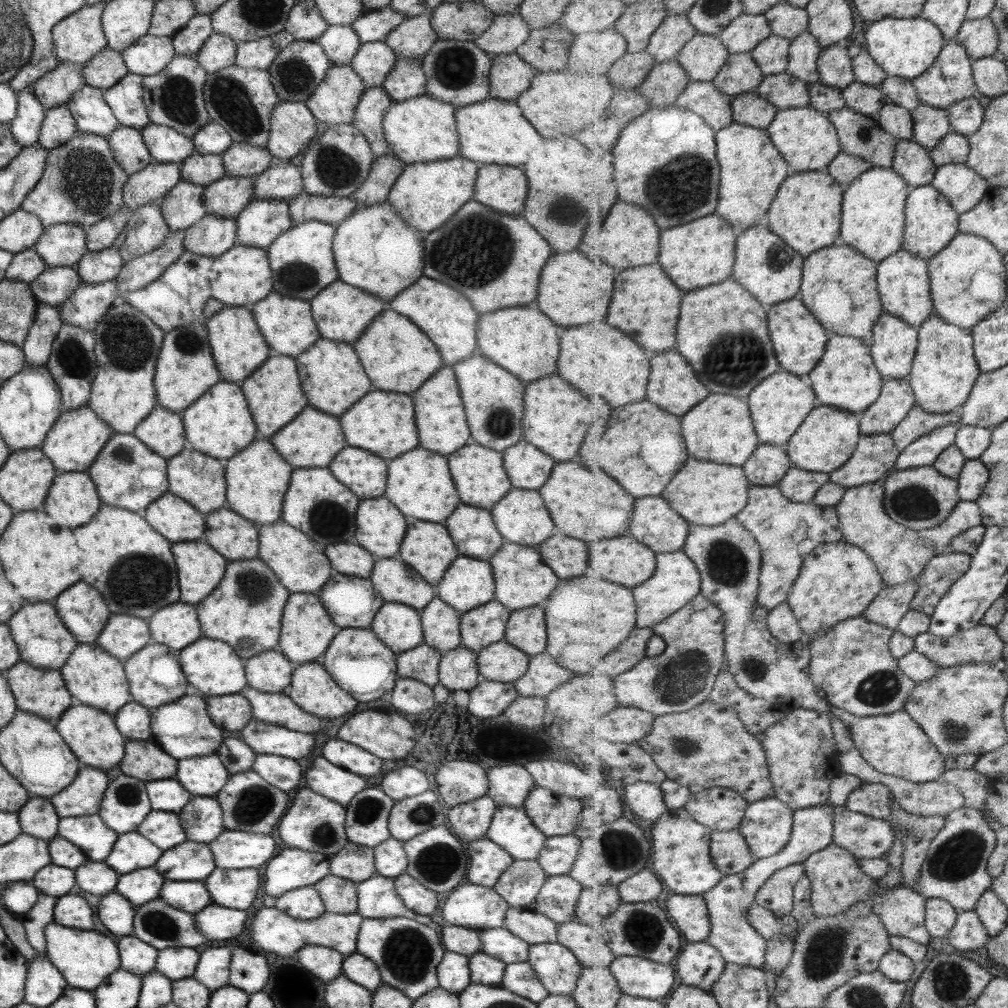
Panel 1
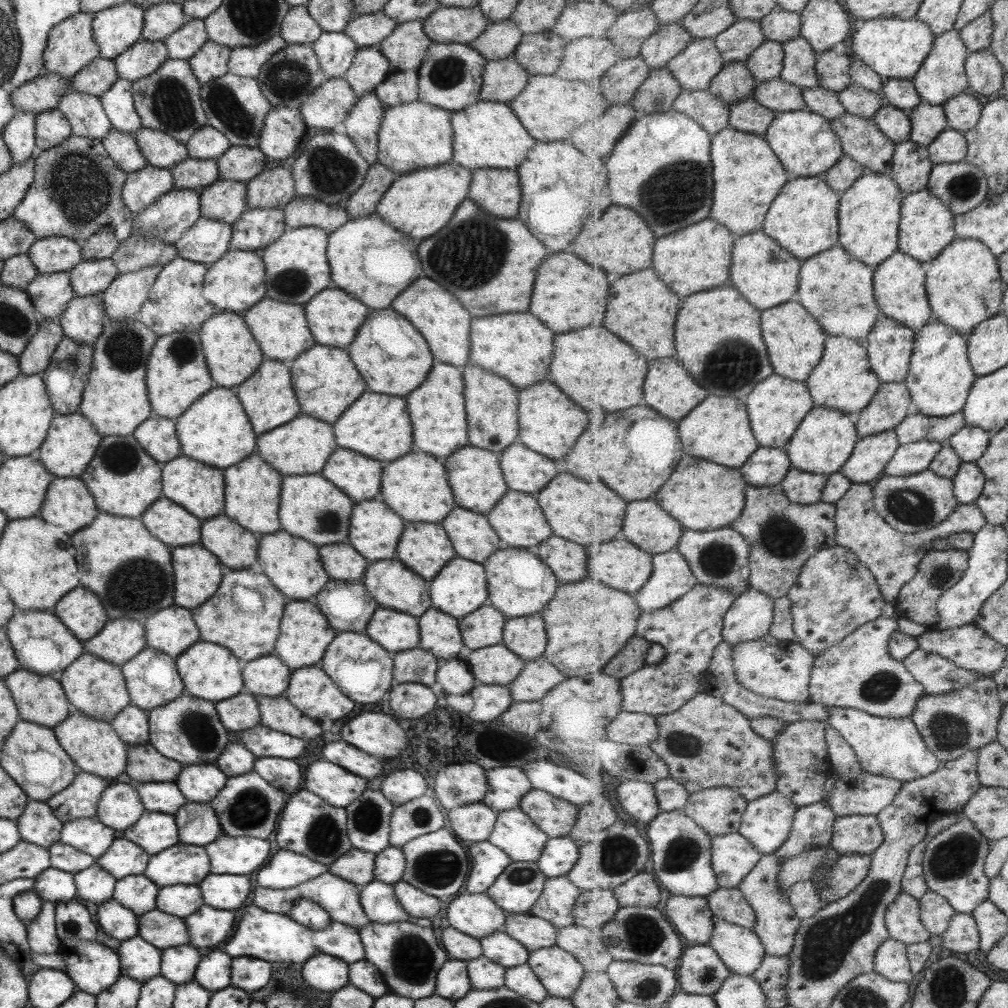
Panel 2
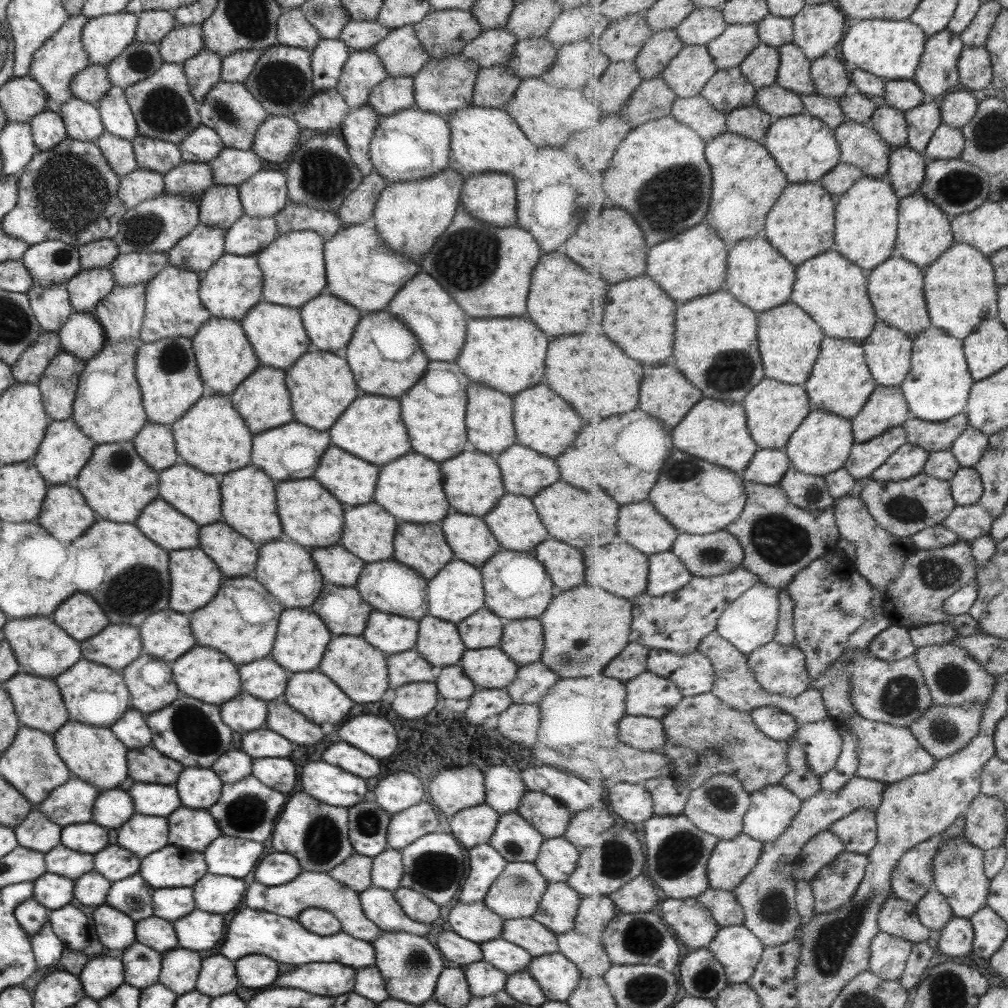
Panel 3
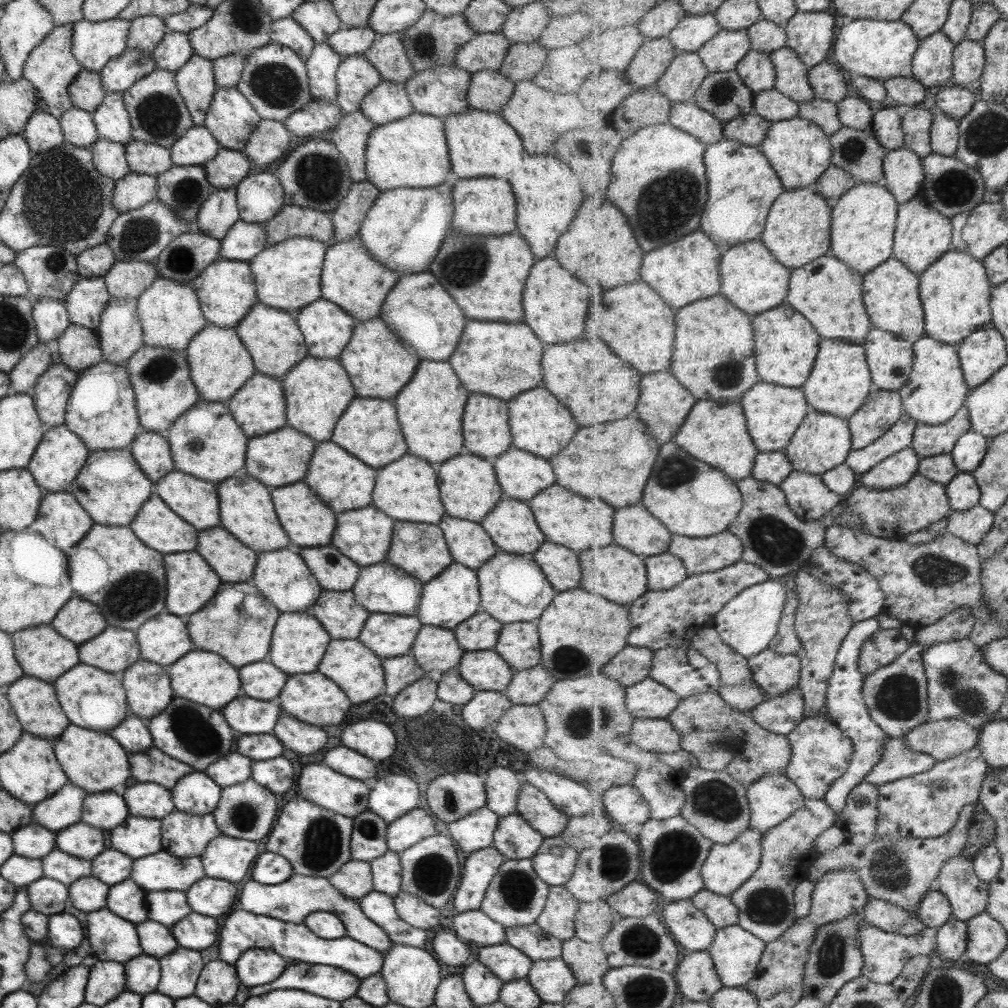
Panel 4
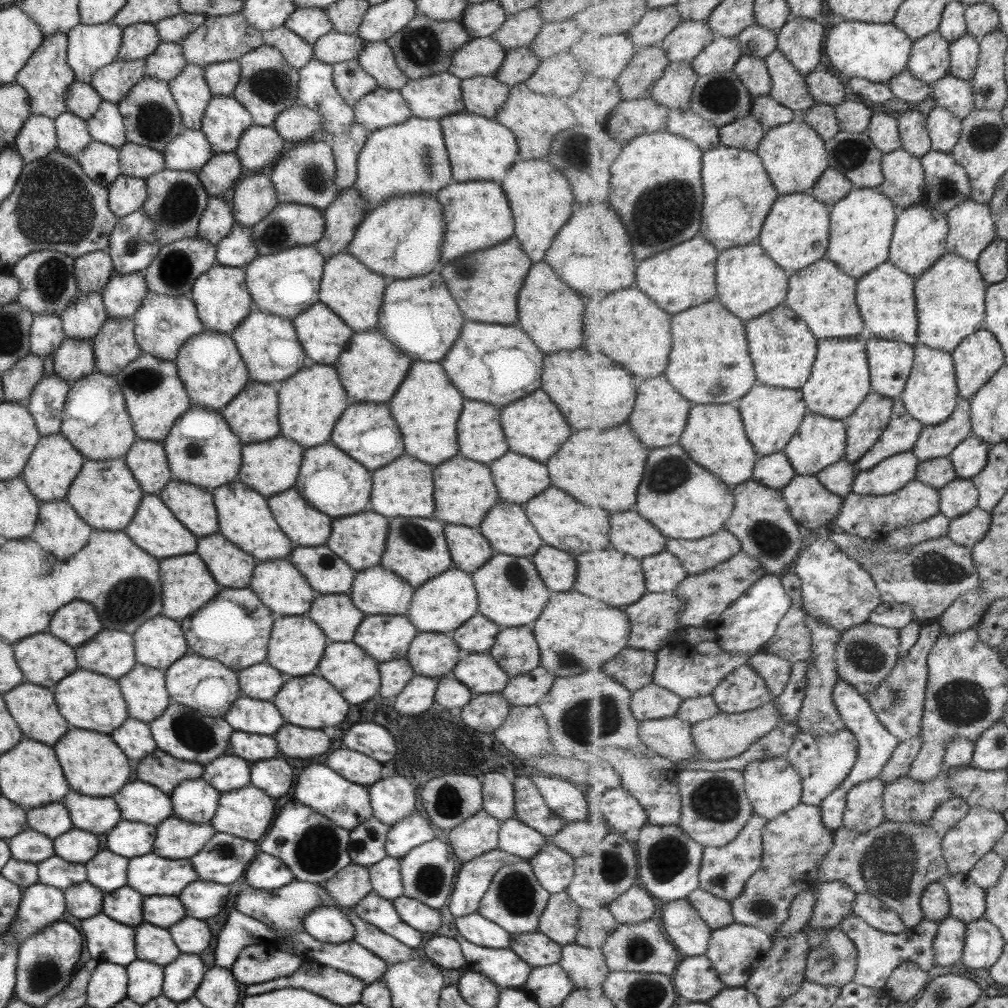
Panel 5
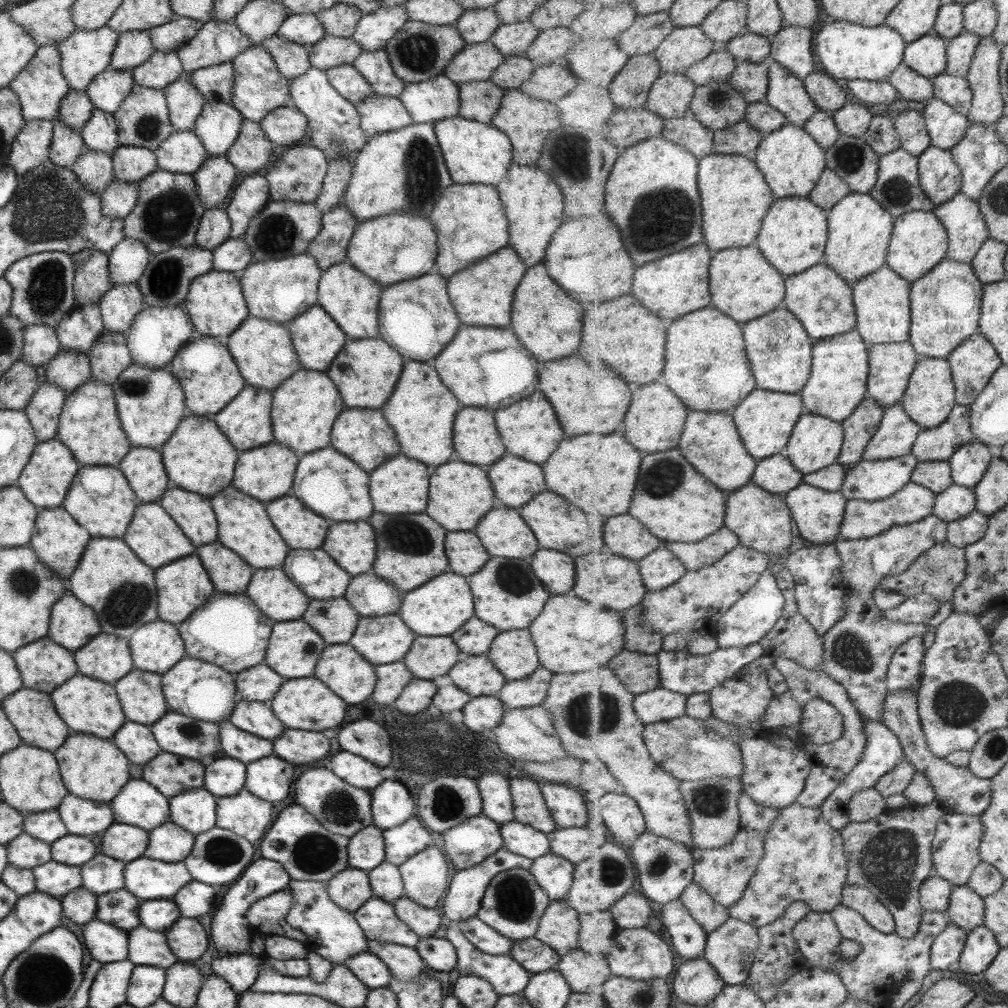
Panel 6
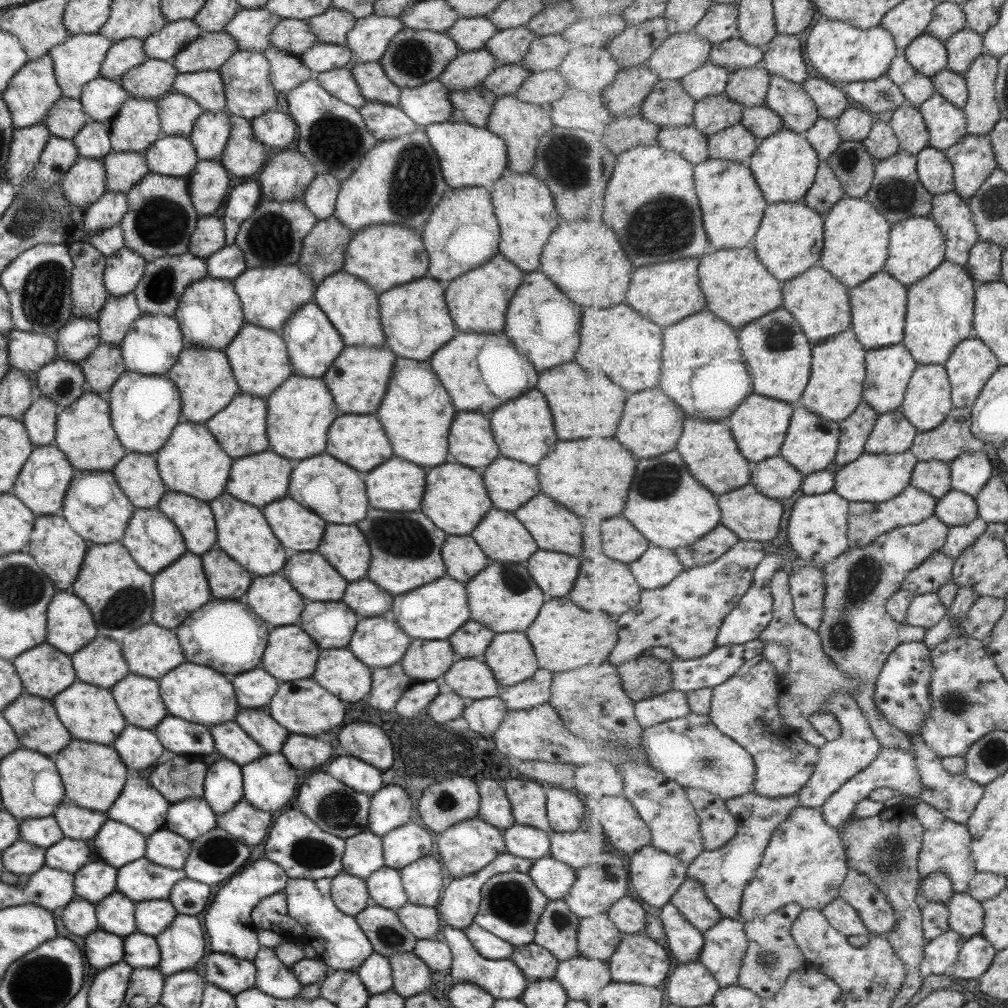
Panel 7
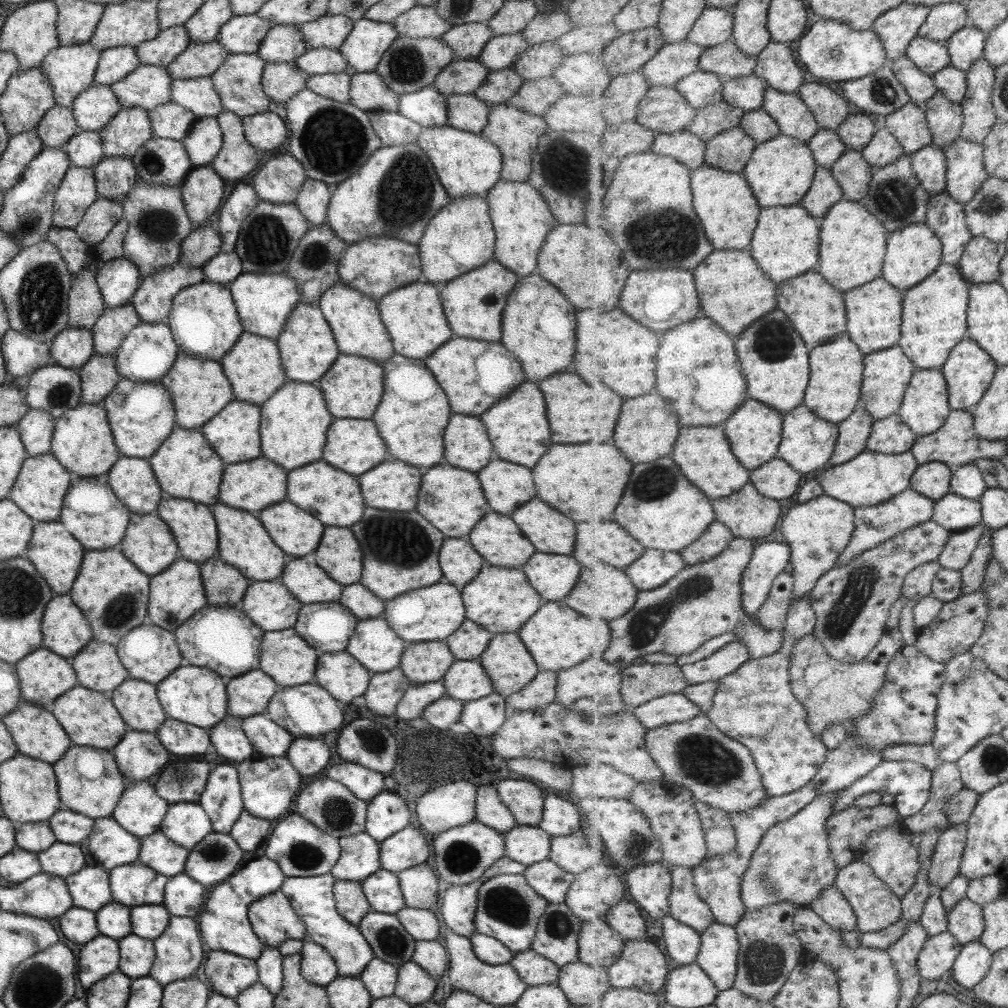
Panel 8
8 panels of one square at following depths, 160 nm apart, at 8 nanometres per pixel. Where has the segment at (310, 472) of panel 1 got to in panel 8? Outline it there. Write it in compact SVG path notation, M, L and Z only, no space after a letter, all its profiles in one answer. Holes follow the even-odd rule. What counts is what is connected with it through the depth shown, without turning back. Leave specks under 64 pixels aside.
M289 501L269 505L256 516L259 516L258 519L273 544L277 544L287 556L293 558L301 558L313 552L325 527Z

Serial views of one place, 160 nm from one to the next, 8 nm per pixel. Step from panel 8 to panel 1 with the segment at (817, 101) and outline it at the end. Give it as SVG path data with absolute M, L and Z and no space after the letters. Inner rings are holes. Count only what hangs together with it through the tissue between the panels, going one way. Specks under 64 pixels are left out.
M833 44L824 48L818 60L818 68L820 82L837 89L844 89L856 81L856 73L847 47Z

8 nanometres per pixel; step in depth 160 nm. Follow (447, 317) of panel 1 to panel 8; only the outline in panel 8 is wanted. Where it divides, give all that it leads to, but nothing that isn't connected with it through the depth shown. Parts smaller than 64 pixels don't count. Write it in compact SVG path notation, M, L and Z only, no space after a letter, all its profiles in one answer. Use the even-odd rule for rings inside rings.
M408 284L377 300L380 319L389 333L394 354L407 358L427 358L453 336L439 302L439 288L429 284Z

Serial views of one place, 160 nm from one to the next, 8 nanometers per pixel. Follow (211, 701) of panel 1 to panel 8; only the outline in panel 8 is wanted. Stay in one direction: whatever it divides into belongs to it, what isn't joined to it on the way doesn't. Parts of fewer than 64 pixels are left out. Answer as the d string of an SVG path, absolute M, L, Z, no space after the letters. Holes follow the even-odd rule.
M249 716L240 720L241 729L256 754L284 757L293 736L263 716Z

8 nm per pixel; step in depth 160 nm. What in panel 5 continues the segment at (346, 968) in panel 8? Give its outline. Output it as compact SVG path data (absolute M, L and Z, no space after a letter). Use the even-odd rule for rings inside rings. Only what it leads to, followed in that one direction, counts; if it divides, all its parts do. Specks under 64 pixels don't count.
M321 903L302 918L303 930L321 944L341 944L354 938L353 923L335 905Z

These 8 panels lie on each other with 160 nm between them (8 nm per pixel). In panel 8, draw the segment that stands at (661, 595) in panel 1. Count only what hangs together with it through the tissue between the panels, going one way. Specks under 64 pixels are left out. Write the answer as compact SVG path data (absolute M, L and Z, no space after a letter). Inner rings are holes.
M647 548L625 571L640 591L651 591L672 581L688 564L680 552Z

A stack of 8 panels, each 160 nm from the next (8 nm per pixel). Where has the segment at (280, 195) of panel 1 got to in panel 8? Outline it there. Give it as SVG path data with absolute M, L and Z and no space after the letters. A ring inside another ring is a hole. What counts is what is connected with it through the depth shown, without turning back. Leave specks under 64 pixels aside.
M250 184L235 186L235 190L225 198L217 216L217 233L221 238L220 252L234 252L241 221L253 210L258 201Z

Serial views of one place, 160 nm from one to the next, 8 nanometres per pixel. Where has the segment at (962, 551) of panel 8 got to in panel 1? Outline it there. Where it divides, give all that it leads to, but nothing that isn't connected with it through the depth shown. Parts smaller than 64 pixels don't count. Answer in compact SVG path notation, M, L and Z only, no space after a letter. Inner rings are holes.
M869 483L861 487L848 488L841 502L835 507L844 531L844 540L865 549L876 561L885 585L888 586L903 585L907 581L918 579L934 556L949 550L956 536L984 524L980 504L977 501L961 500L944 523L935 528L913 530L899 524L888 515L884 505L884 494L885 487L881 484Z

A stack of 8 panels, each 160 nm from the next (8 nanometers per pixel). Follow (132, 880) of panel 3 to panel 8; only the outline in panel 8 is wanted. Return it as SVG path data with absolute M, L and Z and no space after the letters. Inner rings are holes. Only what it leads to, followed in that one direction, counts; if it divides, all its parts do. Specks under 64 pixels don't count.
M112 900L94 912L97 930L111 940L119 940L131 932L130 907Z

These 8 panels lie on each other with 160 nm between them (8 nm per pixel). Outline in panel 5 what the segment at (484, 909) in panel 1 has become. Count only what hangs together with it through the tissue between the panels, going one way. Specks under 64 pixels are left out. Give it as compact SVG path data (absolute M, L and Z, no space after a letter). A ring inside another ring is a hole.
M471 913L465 916L454 917L457 932L471 944L481 945L483 948L508 948L510 935L500 926L479 913Z

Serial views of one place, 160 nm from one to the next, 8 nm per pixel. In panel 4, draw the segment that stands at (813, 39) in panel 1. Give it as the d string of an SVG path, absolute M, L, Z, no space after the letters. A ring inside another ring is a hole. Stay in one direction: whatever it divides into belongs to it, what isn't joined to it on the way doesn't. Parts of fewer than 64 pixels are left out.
M783 47L770 53L770 57L776 68L775 89L792 97L799 104L816 99L808 75L810 68L795 50Z

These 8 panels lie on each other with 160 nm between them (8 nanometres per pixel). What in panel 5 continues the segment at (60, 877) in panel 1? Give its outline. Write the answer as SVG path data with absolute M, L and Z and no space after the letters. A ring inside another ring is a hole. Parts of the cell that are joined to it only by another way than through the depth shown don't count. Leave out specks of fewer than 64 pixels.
M35 883L28 886L20 894L18 908L12 918L14 934L12 940L18 945L27 937L45 928L48 924L61 921L63 911L65 910L63 891L59 888L53 888L49 885Z

